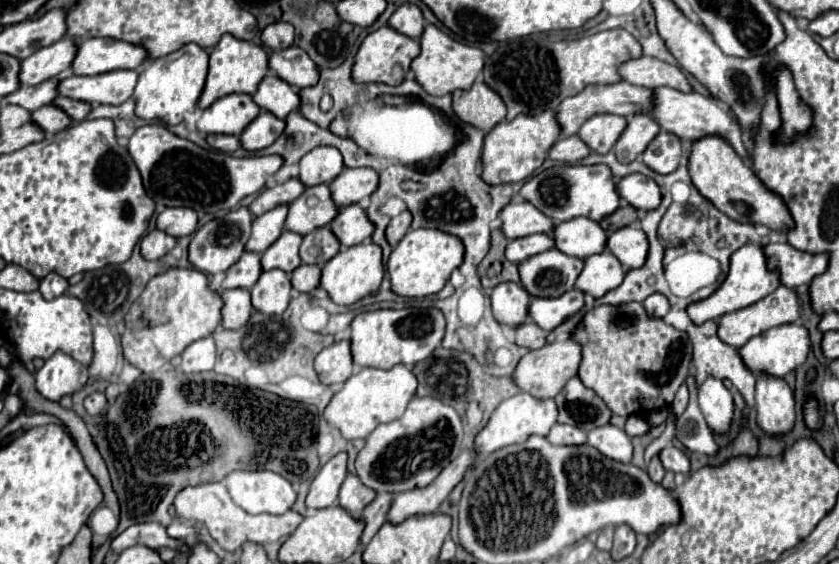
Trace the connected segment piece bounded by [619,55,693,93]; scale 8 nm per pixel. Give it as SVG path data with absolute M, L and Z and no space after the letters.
M645 55L623 63L619 67L619 73L625 81L629 81L633 85L641 85L641 87L651 87L651 89L673 87L683 93L693 91L685 73L679 67L663 63L653 57L645 57Z

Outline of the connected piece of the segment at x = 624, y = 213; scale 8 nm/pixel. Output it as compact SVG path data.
M623 203L613 215L609 215L609 217L605 217L605 219L601 221L601 227L603 227L607 233L615 233L615 229L627 227L627 225L631 225L631 223L635 223L635 221L637 221L637 211L635 211L631 205Z

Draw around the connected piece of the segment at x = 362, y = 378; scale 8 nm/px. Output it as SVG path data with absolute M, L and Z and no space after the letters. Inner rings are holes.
M395 365L389 371L363 367L345 381L341 391L333 395L331 403L325 409L325 419L329 421L329 425L337 427L345 439L365 439L377 425L399 419L413 399L415 389L417 379L405 365Z

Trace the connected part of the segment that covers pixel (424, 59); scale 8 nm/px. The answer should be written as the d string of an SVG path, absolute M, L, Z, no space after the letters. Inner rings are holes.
M427 25L421 35L421 55L413 59L415 79L429 95L447 95L455 89L469 89L485 65L485 53L475 45L451 39L435 25Z

